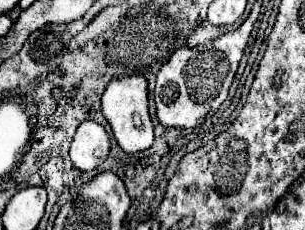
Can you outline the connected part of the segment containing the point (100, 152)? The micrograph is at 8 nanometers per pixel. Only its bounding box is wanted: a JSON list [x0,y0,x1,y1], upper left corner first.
[69,121,109,171]

